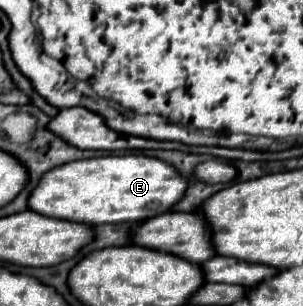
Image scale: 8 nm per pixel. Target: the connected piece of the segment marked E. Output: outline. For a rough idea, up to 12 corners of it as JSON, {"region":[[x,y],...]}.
{"region":[[147,156],[45,172],[31,212],[89,226],[167,212],[187,180]]}

